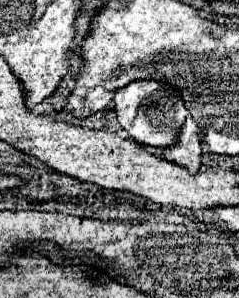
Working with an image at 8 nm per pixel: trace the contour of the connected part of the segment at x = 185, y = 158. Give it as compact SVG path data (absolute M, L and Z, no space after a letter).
M192 116L186 118L184 128L180 128L178 142L172 148L164 148L164 160L180 164L188 172L196 174L202 166L202 140L200 140L200 126Z

